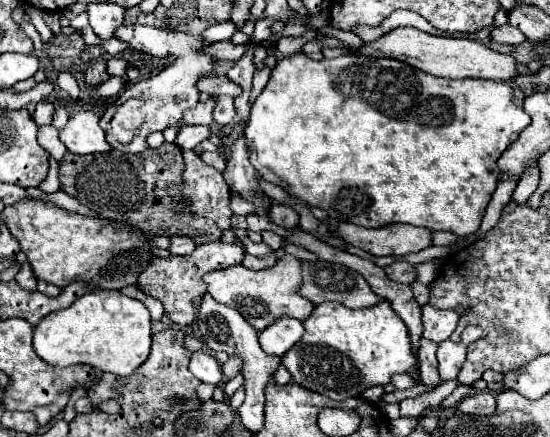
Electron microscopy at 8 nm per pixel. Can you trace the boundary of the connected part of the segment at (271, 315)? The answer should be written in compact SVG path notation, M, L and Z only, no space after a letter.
M290 254L282 256L272 268L248 270L246 266L238 264L238 266L230 266L226 270L214 270L202 276L214 300L230 308L236 308L258 332L262 332L266 326L270 326L270 322L274 322L280 316L292 316L298 320L308 318L314 304L306 302L306 298L298 294L298 286L302 282L300 278L302 278L300 262Z

